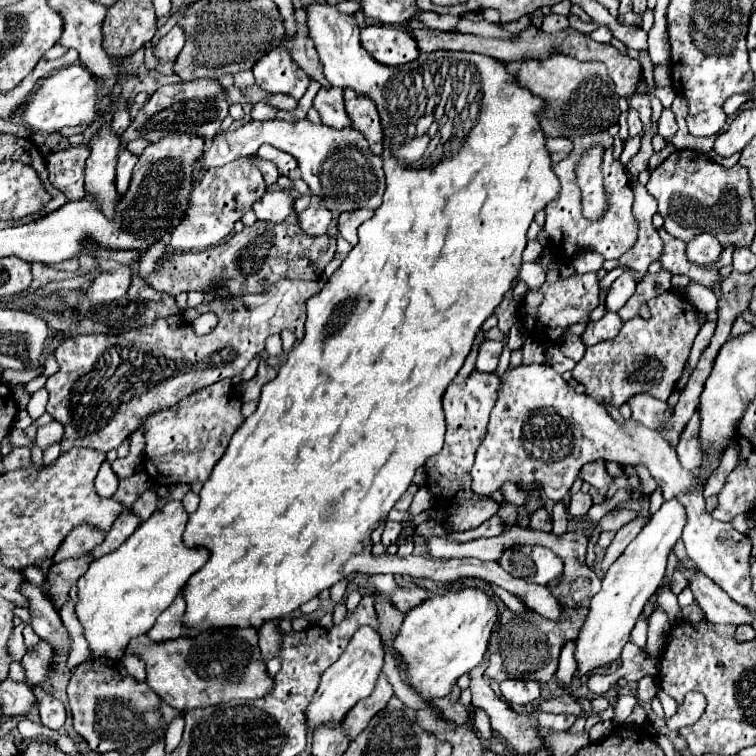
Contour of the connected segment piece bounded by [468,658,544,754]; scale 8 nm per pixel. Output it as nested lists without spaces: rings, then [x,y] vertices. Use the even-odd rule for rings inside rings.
[[[485,658],[472,672],[468,672],[470,676],[470,690],[472,690],[472,704],[482,708],[488,716],[490,716],[490,722],[492,722],[492,730],[496,730],[518,754],[528,754],[528,752],[534,752],[538,748],[542,748],[544,744],[544,738],[540,736],[540,730],[538,730],[538,720],[532,718],[532,716],[526,716],[526,714],[518,714],[510,708],[508,702],[500,700],[494,690],[488,686],[488,682],[484,680],[484,672],[488,667],[488,659]]]

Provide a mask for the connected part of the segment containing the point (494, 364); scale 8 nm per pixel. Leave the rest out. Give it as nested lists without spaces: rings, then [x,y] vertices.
[[[488,340],[480,346],[480,352],[478,352],[478,360],[476,360],[476,370],[480,372],[496,372],[498,368],[498,360],[500,360],[500,354],[502,354],[502,342],[494,342],[494,340]]]

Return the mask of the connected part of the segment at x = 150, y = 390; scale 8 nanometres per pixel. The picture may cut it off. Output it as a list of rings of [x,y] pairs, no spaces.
[[[326,278],[314,282],[280,280],[274,286],[266,288],[262,294],[244,294],[216,300],[210,304],[210,310],[218,316],[218,326],[206,336],[196,336],[192,324],[188,322],[180,324],[178,328],[170,328],[166,318],[160,318],[154,324],[122,334],[78,334],[64,340],[54,350],[60,372],[50,376],[46,382],[46,390],[50,394],[46,412],[56,418],[66,430],[64,440],[60,442],[60,452],[68,452],[70,448],[96,448],[102,452],[116,450],[154,412],[178,404],[192,392],[212,386],[218,380],[240,376],[248,362],[264,350],[264,342],[270,334],[290,330],[301,340],[305,334],[306,300],[318,294],[324,284]]]

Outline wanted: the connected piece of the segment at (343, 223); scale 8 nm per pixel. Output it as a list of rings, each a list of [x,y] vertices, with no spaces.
[[[352,210],[352,212],[344,212],[340,214],[340,222],[338,222],[338,230],[340,230],[340,236],[344,240],[348,240],[352,246],[358,244],[358,236],[356,236],[356,228],[368,220],[374,212],[372,210]]]

